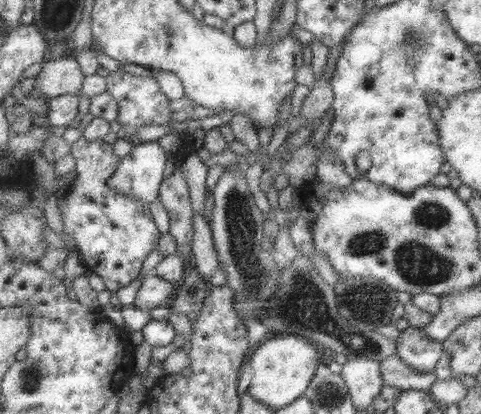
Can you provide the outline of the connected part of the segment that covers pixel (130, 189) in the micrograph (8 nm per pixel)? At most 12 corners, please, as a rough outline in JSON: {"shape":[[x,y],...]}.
{"shape":[[138,142],[109,184],[145,203],[160,199],[167,158]]}

